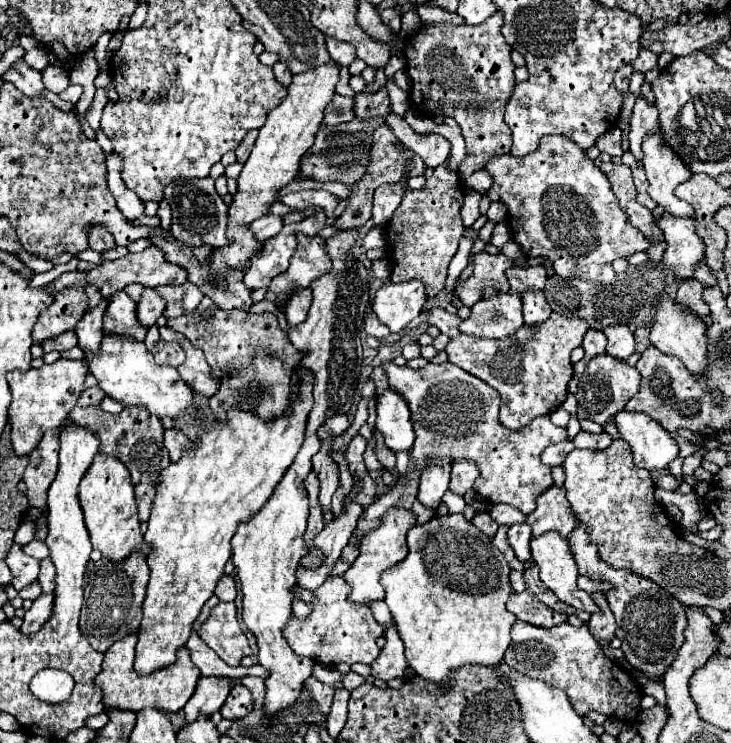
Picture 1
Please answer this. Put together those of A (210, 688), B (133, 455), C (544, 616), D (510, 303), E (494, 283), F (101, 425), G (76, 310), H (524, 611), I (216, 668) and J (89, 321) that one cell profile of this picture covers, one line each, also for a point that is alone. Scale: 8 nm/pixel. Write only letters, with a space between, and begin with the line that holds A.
A
B F
C H
D
E
G
I
J

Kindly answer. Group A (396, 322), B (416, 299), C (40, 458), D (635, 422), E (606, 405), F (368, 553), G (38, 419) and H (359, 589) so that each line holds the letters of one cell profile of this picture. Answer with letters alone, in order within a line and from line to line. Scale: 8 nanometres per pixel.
A B
C
D
E
F H
G

